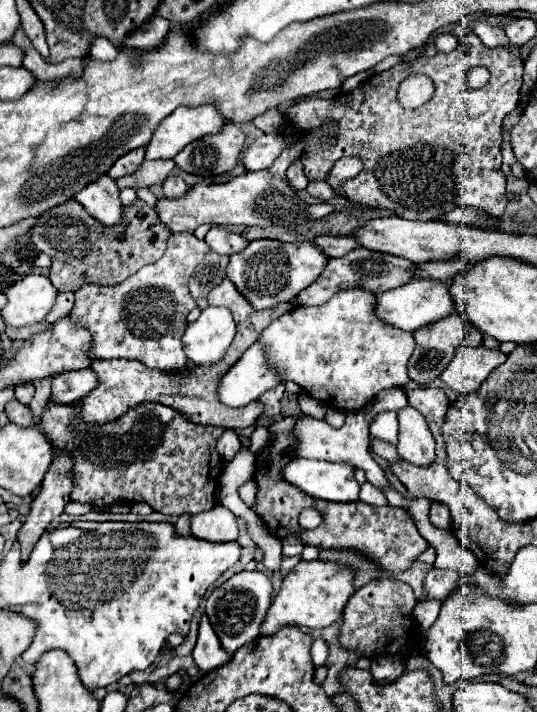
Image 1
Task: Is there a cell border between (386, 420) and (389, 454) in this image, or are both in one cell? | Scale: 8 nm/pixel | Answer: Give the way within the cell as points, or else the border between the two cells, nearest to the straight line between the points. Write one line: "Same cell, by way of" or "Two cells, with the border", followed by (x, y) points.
Two cells, with the border (370, 436), (374, 436), (376, 439), (396, 445)

